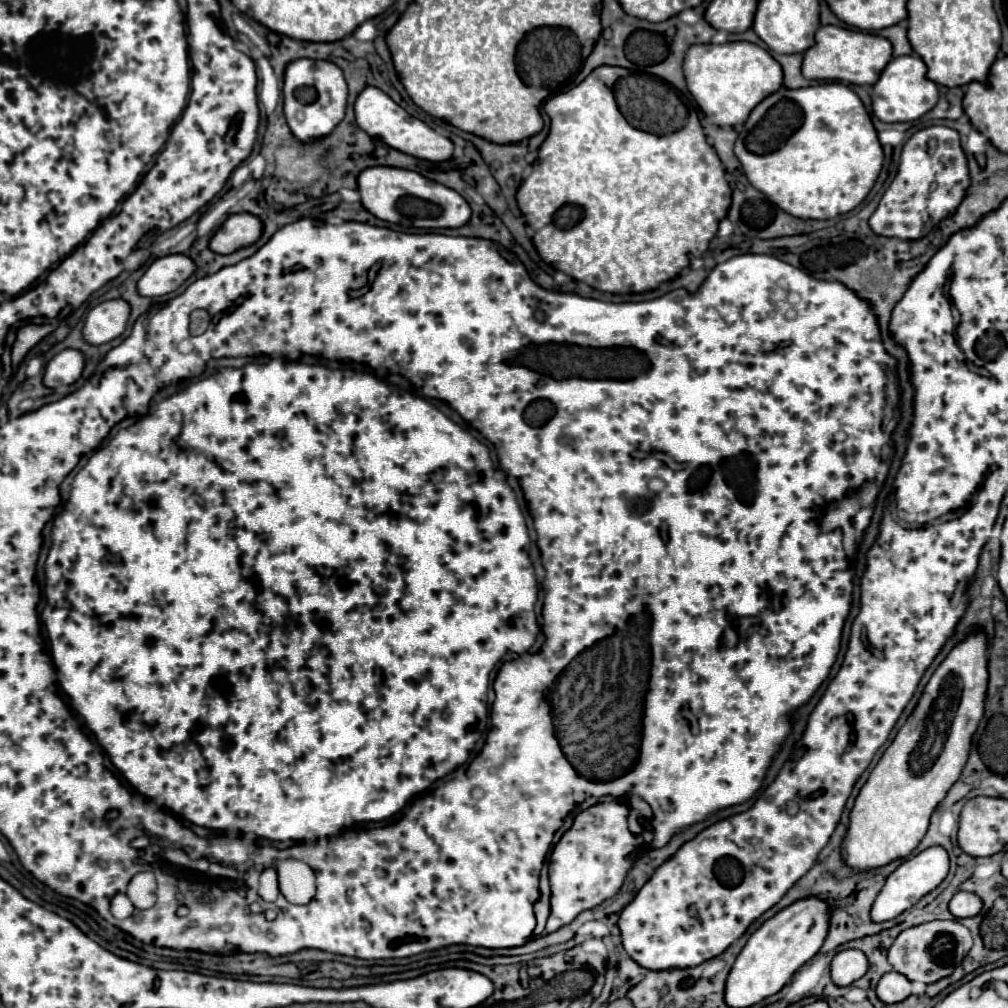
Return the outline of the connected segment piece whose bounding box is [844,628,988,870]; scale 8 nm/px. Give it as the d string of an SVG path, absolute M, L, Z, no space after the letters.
M974 628L962 642L958 642L942 664L934 670L930 682L926 684L922 698L918 700L914 712L906 720L906 724L898 730L892 744L882 754L876 768L870 772L868 782L862 786L852 814L848 834L844 838L844 856L846 864L854 870L868 870L884 866L896 858L908 856L924 838L928 830L930 816L934 808L944 800L952 784L960 778L968 754L972 748L972 738L976 734L976 726L984 716L984 698L988 690L988 660L986 660L988 638L982 628Z

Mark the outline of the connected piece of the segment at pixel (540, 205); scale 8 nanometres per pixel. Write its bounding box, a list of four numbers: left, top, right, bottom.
[518,66,732,294]

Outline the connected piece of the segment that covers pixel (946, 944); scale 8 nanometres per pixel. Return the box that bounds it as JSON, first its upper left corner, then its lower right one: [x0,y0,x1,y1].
[888,920,972,984]

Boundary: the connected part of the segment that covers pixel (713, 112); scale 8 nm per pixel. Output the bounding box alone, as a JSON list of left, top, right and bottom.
[684,42,782,126]

